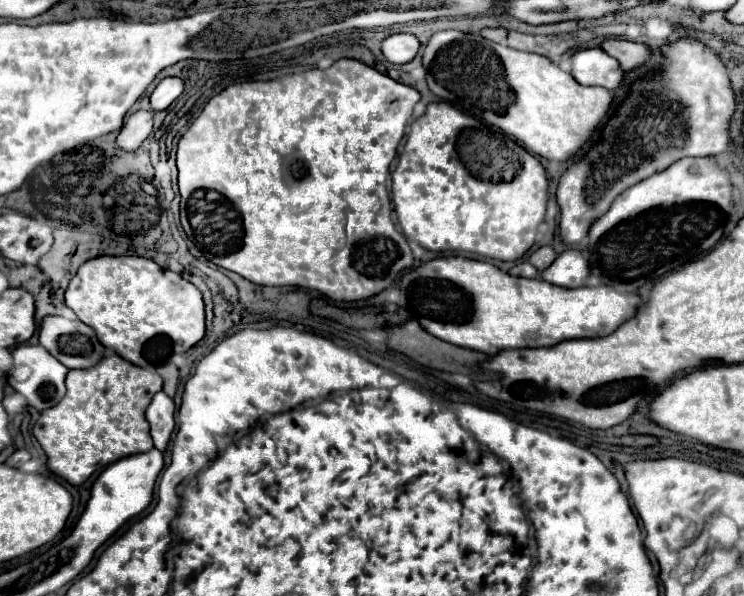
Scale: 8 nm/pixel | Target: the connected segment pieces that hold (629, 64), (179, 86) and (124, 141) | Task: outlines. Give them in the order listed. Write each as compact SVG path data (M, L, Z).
M606 40L602 42L602 50L614 56L626 72L638 70L650 60L650 48L646 44L636 44L628 40Z
M164 78L150 96L152 110L154 112L166 110L182 94L182 90L184 90L184 84L180 78Z
M138 110L126 120L124 128L120 130L120 134L116 138L116 142L122 150L126 150L126 152L136 150L148 138L148 134L152 132L152 114L154 114L152 110L148 110L148 112Z

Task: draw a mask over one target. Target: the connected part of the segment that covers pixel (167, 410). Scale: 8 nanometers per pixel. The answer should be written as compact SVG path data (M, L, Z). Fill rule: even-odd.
M158 392L152 398L152 404L146 410L146 420L150 422L150 434L154 438L154 448L164 450L174 432L174 402L164 392Z

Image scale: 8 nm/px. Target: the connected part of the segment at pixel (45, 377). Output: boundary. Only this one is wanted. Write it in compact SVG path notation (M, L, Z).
M18 344L14 350L14 366L6 372L6 382L20 394L26 396L28 406L36 408L38 412L56 406L66 396L66 384L64 378L68 374L66 366L62 366L46 348L42 346L30 346L30 344Z

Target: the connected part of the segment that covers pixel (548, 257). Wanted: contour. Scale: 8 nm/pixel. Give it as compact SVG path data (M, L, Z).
M542 246L528 256L528 262L534 264L538 270L544 270L554 262L554 258L556 258L556 252L552 250L552 246Z

